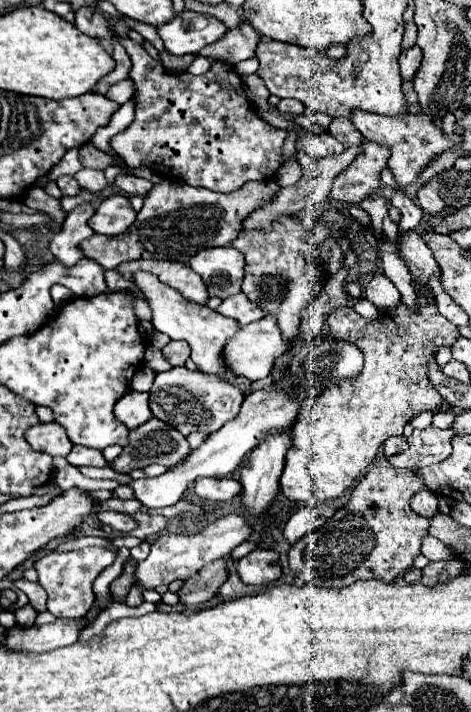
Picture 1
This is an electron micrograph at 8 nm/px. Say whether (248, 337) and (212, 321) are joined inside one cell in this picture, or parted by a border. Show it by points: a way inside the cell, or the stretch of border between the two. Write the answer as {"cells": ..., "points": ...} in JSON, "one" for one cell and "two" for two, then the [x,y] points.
{"cells":"two","points":[[241,328],[240,332],[228,341],[224,357],[227,359],[232,371],[236,372],[236,375],[243,375],[253,382]]}

